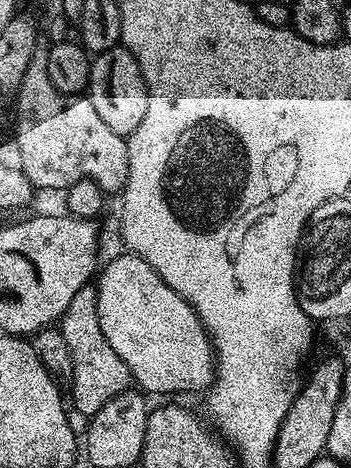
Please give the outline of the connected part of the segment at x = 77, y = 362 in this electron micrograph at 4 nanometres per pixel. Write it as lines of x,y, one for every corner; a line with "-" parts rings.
87,286
76,290
76,298
72,298
72,302
68,302
68,310
61,318
60,327
62,327
62,340
66,343
67,350
70,351
70,364
74,367
73,411
79,412
83,418
95,416
100,410
100,406
104,406
104,402
112,399
117,392
127,391
132,384
128,366
124,366
124,362
120,362
120,354
116,354
116,350
112,350
112,346
108,346
108,338
104,336
104,330
100,330
97,287

